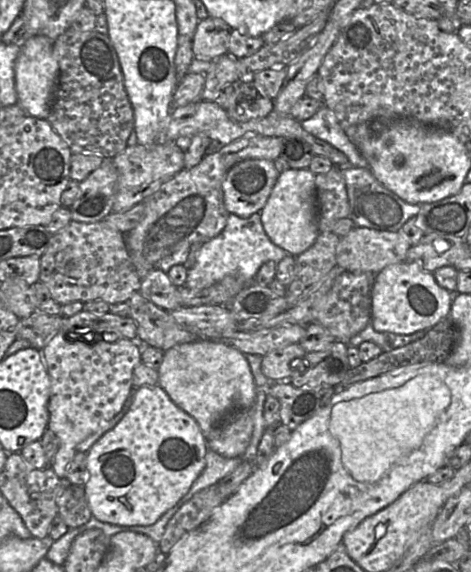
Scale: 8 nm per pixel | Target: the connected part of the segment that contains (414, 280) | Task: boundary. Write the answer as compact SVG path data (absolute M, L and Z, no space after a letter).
M403 261L389 265L375 276L371 299L371 326L377 332L397 335L427 331L449 318L454 294L440 287L433 273L422 271L417 263Z

